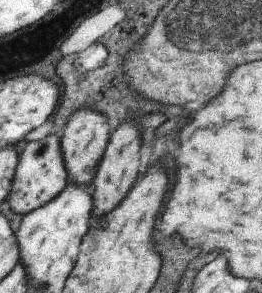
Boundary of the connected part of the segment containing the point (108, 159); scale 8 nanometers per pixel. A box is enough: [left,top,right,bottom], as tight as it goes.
[92,120,142,219]

